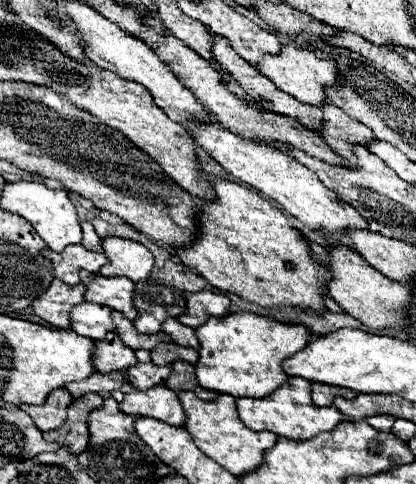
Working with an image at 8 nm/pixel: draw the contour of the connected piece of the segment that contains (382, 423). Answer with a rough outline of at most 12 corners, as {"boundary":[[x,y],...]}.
{"boundary":[[371,416],[365,418],[375,430],[389,432],[395,422],[393,416]]}

